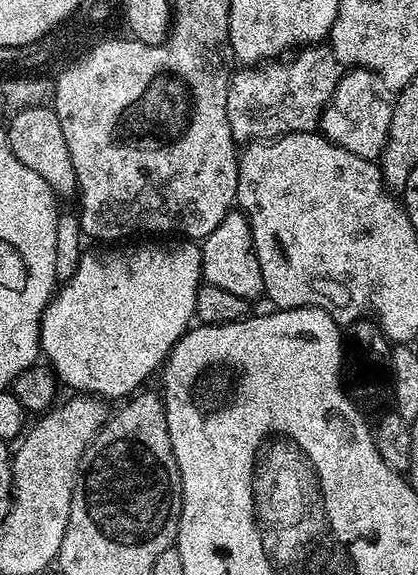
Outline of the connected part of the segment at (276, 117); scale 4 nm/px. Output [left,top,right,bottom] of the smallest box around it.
[227,43,341,143]

